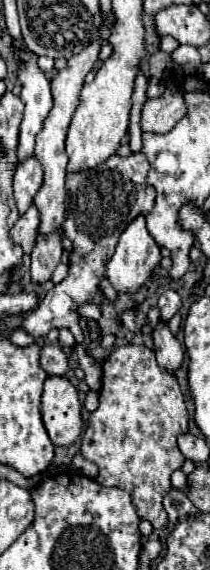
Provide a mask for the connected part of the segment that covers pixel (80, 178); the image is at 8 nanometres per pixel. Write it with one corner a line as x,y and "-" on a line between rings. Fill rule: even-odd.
113,154
105,164
93,170
81,170
67,174
67,218
63,222
65,236
73,242
73,254
69,264
69,274
63,282
55,284
53,290
45,294
41,306
33,310
27,318
21,320
19,328
31,334
35,340
45,338
51,328
69,328
77,340
79,364
85,372
85,382
91,390
101,388
101,368
95,366
95,360
85,352
85,338
79,326
77,308
83,302
99,302
101,294
97,288
99,278
105,274
105,264
115,252
115,244
123,228
139,214
147,214
153,208
153,190
145,186
149,162
143,154
131,154
129,158
121,158

